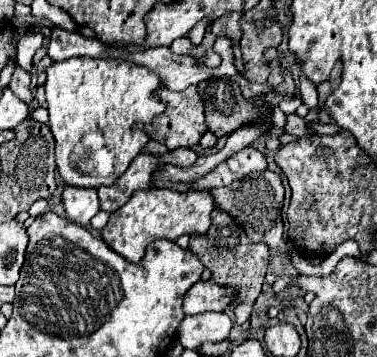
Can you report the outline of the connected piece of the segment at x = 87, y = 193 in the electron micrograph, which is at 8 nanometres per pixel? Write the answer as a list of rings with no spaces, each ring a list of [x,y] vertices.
[[[64,187],[62,193],[66,219],[88,227],[90,219],[100,211],[100,199],[96,189],[78,189],[78,187]]]

